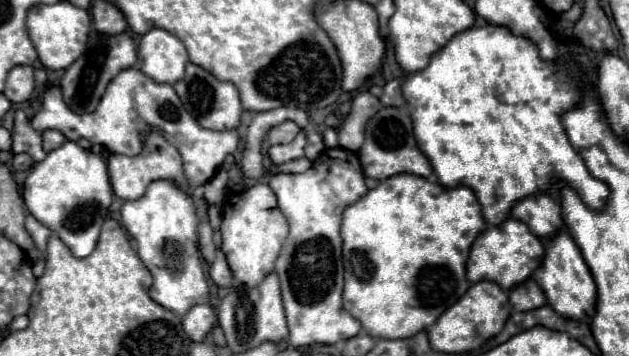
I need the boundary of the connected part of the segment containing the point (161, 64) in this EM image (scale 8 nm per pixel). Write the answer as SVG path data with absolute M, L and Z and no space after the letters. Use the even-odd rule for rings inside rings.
M150 29L142 35L138 45L140 71L154 79L156 83L174 85L184 77L184 67L188 63L186 47L180 39L164 29Z

